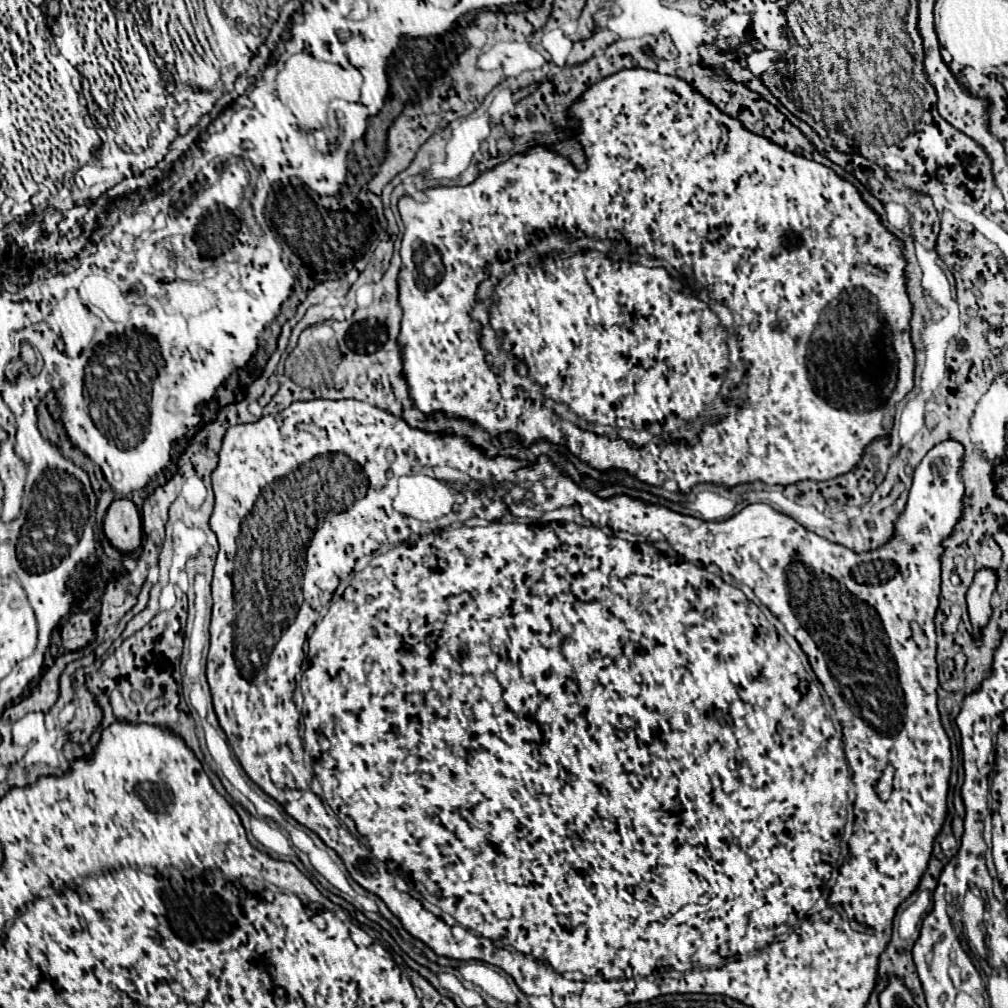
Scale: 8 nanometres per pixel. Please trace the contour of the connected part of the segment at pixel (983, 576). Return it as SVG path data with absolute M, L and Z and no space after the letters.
M983 567L977 571L975 581L967 591L967 607L969 607L969 617L975 633L979 633L979 629L991 617L991 595L997 589L997 581L999 581L997 571Z

